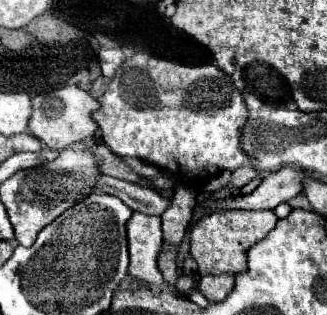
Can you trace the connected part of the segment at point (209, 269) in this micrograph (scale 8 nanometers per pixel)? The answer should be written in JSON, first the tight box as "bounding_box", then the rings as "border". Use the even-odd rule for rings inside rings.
{"bounding_box":[190,211,278,275],"border":[[[218,211],[200,217],[190,229],[190,255],[198,263],[200,275],[222,275],[222,273],[244,273],[248,269],[248,249],[264,239],[274,227],[278,217],[272,211]]]}

